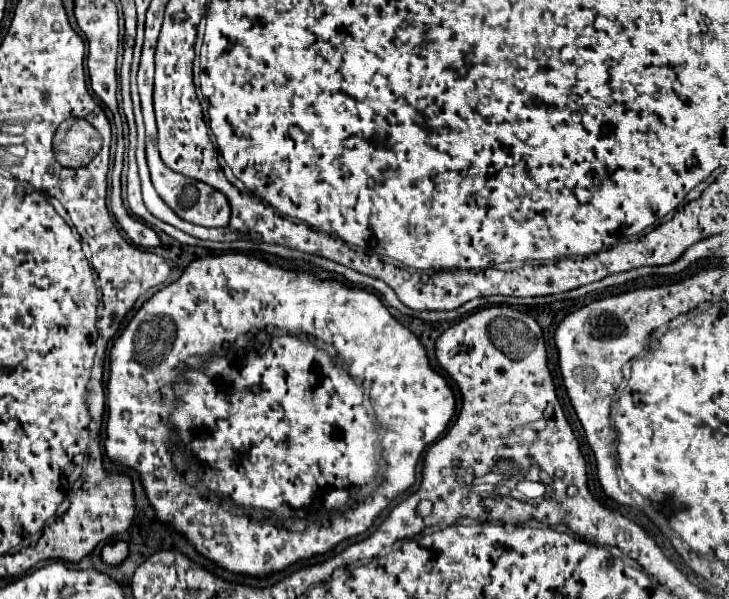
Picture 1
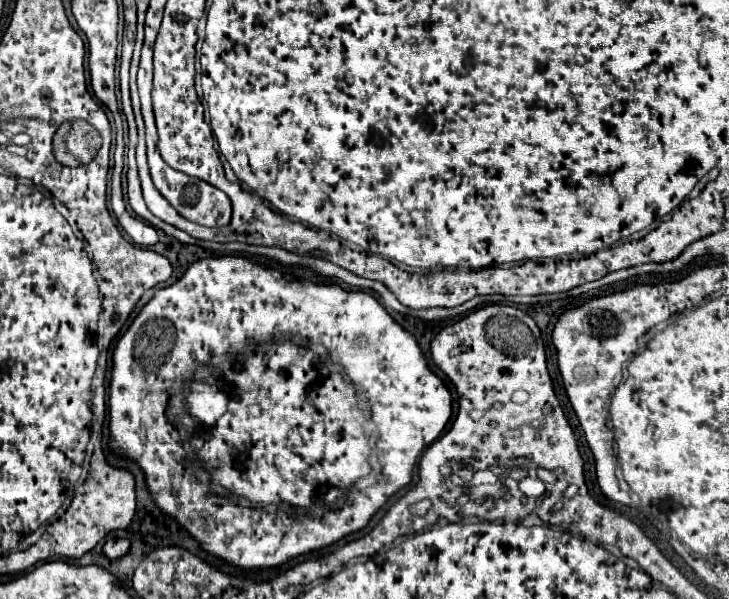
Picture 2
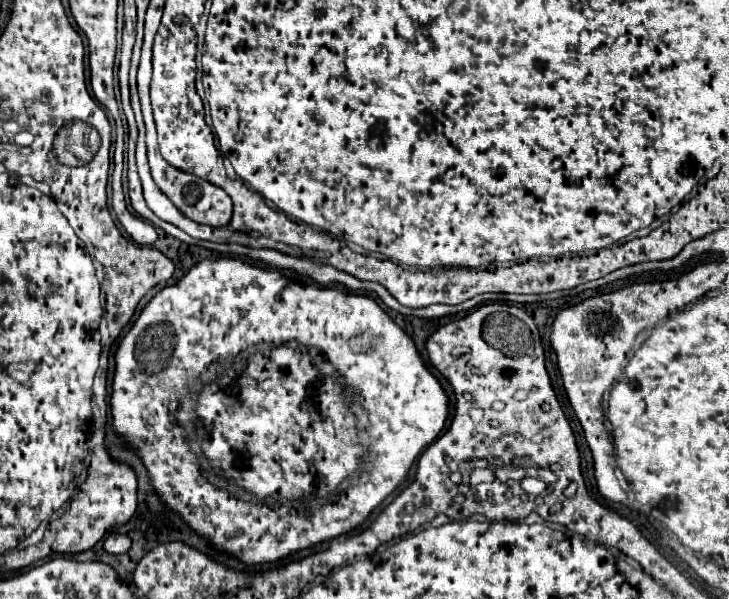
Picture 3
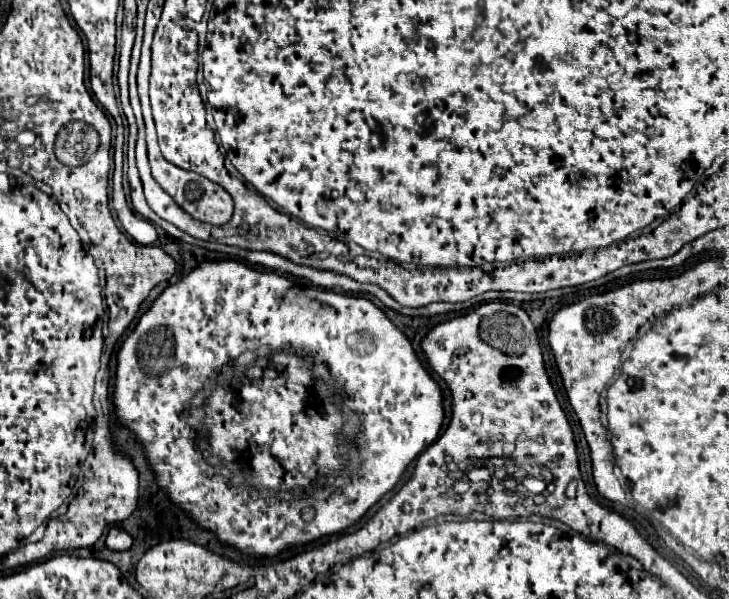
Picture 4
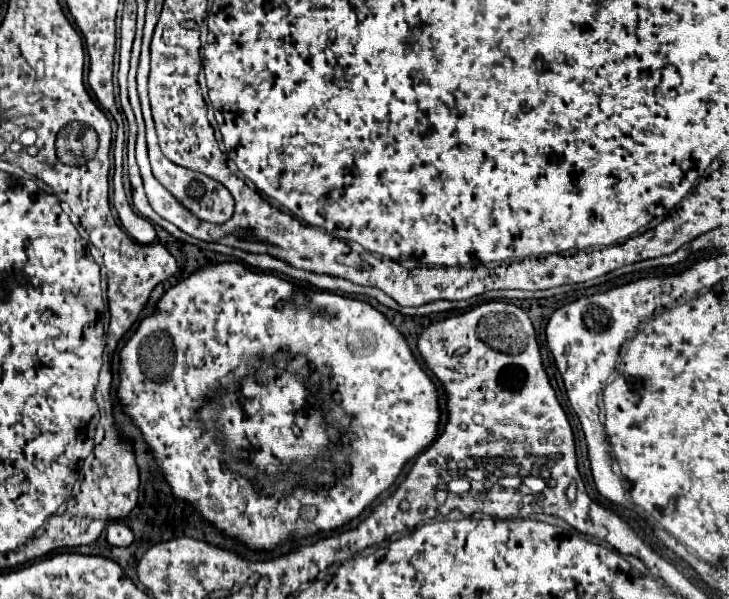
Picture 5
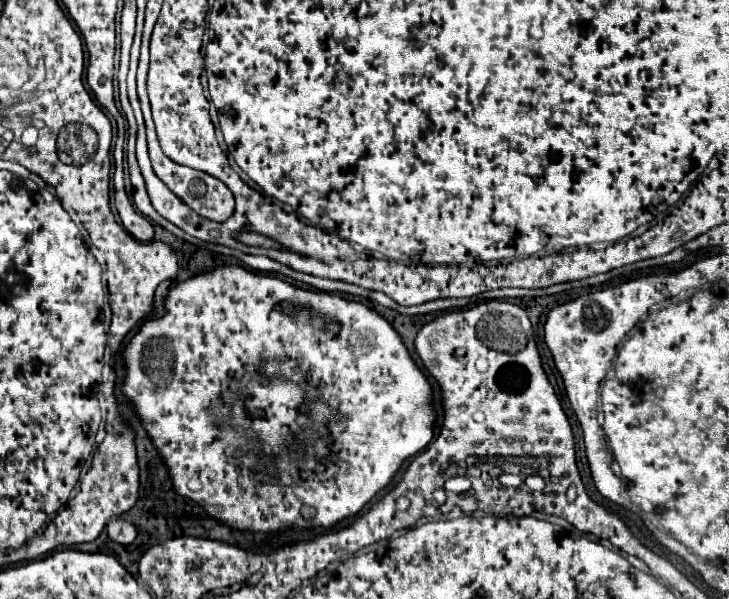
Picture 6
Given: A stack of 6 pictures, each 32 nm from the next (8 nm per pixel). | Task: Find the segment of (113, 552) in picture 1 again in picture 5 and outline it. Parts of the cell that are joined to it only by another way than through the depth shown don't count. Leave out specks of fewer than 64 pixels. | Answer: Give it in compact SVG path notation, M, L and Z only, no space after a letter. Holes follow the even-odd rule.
M126 522L108 524L106 532L108 532L106 538L108 538L108 542L110 542L112 546L122 546L122 548L126 548L126 546L130 546L130 544L134 542L134 532L132 532L132 528L130 528Z

